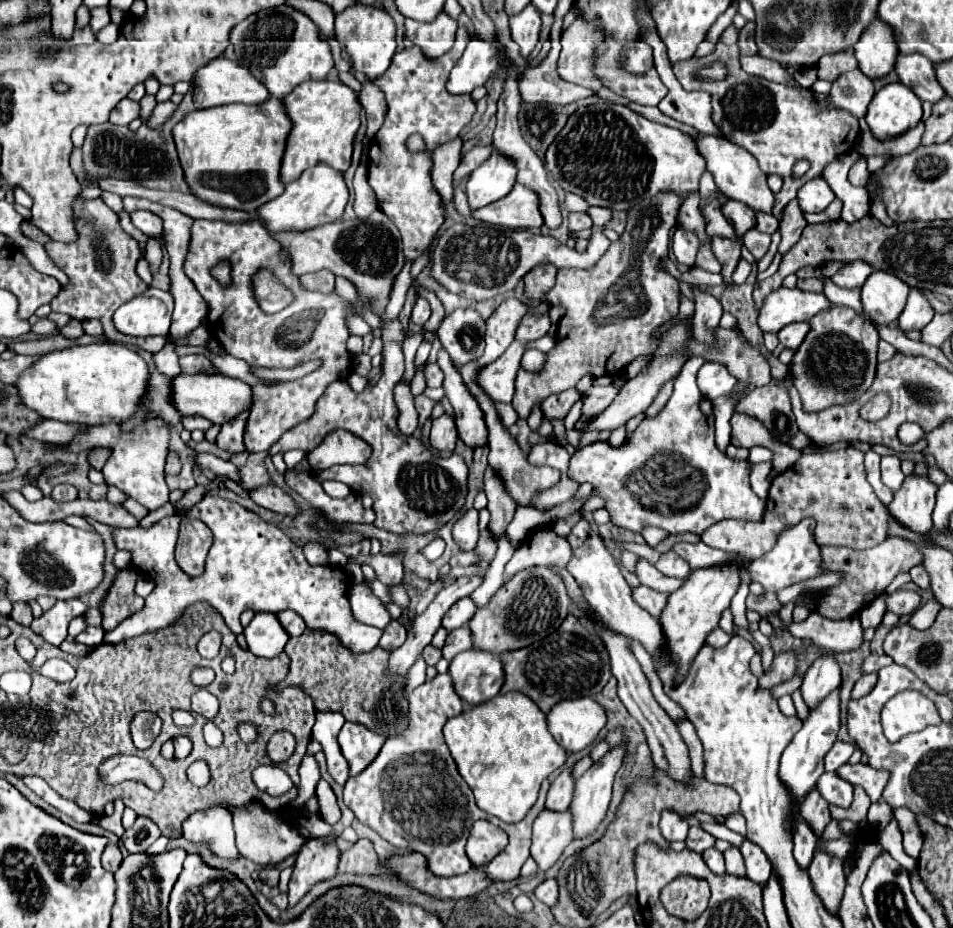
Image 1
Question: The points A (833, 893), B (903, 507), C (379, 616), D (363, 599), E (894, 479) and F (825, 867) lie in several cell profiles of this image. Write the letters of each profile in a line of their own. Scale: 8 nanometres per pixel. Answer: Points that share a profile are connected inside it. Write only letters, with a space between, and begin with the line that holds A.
A F
B
C D
E

